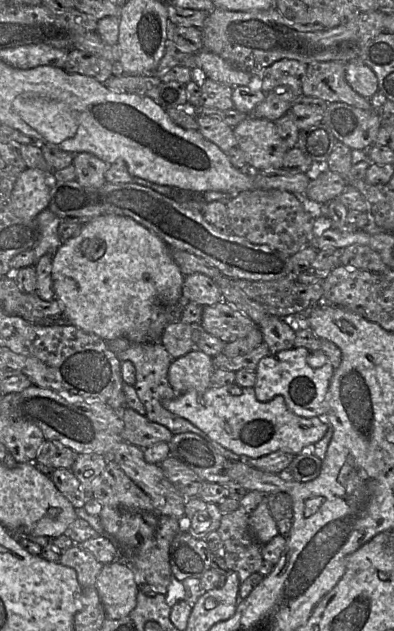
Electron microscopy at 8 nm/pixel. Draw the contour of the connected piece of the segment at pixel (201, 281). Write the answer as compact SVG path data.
M193 273L184 277L181 296L202 306L223 301L221 290L215 281L202 273Z

